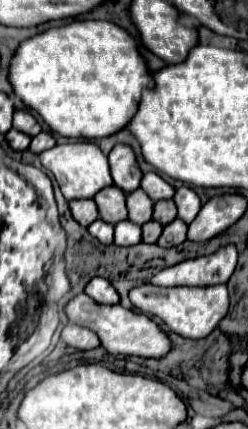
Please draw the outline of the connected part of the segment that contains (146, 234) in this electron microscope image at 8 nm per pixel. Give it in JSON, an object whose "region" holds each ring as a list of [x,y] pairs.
{"region":[[[149,221],[141,229],[143,229],[143,241],[145,243],[157,243],[157,239],[159,239],[159,235],[163,231],[163,225],[157,223],[157,221]]]}

